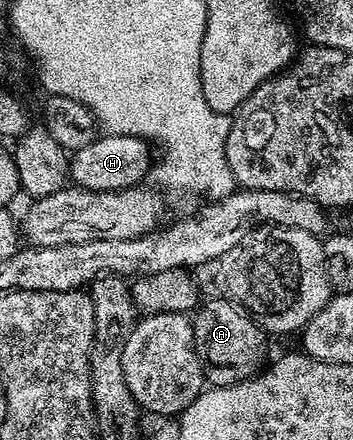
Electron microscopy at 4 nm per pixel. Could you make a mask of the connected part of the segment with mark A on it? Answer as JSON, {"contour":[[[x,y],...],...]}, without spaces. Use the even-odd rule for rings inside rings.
{"contour":[[[226,297],[200,302],[193,312],[191,324],[197,357],[203,366],[204,380],[212,387],[228,387],[244,383],[259,374],[263,363],[265,332],[242,307]]]}

